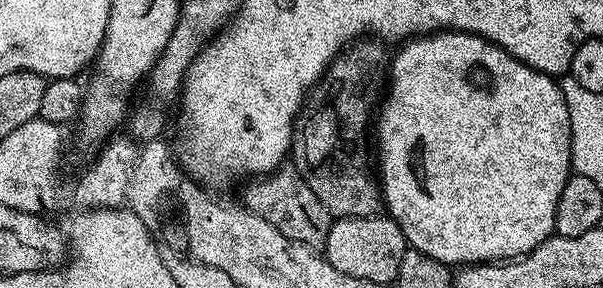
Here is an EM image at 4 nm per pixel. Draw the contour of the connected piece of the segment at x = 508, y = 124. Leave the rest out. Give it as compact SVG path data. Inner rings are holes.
M438 30L436 34L422 34L420 38L408 39L398 50L401 51L391 58L393 79L389 82L389 99L380 103L379 113L375 118L375 162L376 165L377 162L381 165L379 189L384 209L388 217L394 218L399 224L406 243L427 256L435 256L435 260L444 262L450 268L482 262L508 262L523 258L539 248L543 240L552 238L555 233L555 208L559 208L559 195L571 173L571 120L560 81L554 75L544 74L515 60L515 56L511 56L494 42L462 30Z

